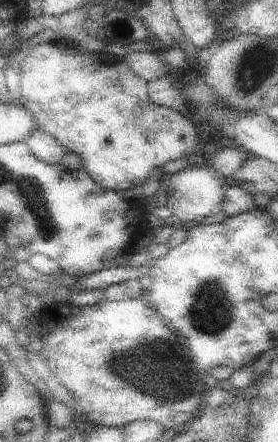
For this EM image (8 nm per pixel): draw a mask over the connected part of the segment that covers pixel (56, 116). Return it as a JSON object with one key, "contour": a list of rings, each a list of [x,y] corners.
{"contour":[[[47,42],[31,50],[21,68],[21,104],[33,115],[39,129],[52,134],[69,153],[77,153],[81,157],[87,174],[99,186],[118,193],[143,186],[155,168],[183,158],[189,151],[196,152],[195,160],[211,164],[225,178],[233,178],[252,155],[243,147],[220,146],[212,160],[205,160],[195,134],[195,124],[177,111],[155,104],[148,91],[148,82],[137,76],[125,64],[123,57],[115,58],[113,53],[100,55],[75,42]]]}

